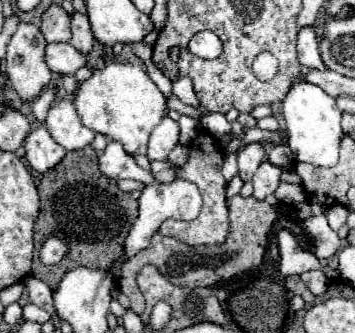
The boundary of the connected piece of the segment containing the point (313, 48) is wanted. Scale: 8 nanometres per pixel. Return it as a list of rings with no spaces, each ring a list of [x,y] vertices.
[[[302,28],[298,32],[298,60],[302,66],[306,68],[316,68],[316,70],[324,70],[324,62],[320,60],[320,52],[318,52],[318,38],[314,28]]]

